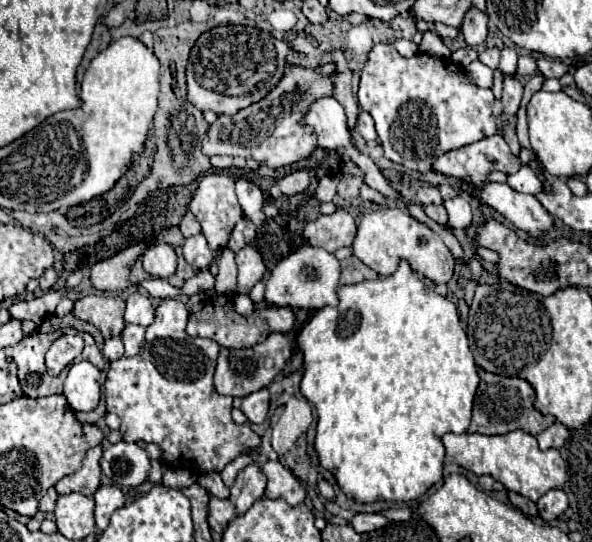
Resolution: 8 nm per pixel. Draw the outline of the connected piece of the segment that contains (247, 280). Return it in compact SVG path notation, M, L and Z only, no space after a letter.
M246 246L236 254L236 264L238 264L238 294L248 294L252 286L258 280L262 280L266 266L262 262L262 256L252 246Z

